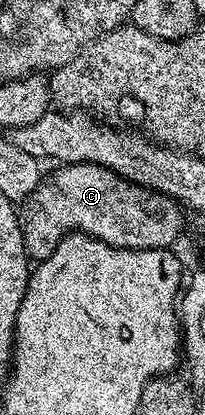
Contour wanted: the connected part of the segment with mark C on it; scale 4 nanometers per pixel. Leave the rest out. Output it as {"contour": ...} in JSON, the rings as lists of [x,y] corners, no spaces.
{"contour":[[[66,163],[56,168],[58,171],[53,171],[42,178],[41,184],[33,190],[33,192],[26,197],[19,207],[19,218],[21,220],[21,232],[23,233],[23,245],[25,246],[25,252],[29,254],[30,260],[40,261],[51,257],[51,253],[55,253],[55,245],[59,245],[59,241],[64,235],[72,235],[74,231],[82,231],[85,235],[93,235],[99,241],[103,241],[107,245],[112,247],[126,247],[127,249],[155,249],[156,247],[164,247],[166,249],[172,248],[171,245],[181,235],[181,211],[182,208],[178,206],[173,199],[169,197],[161,197],[157,203],[157,215],[152,215],[149,212],[147,204],[141,200],[142,192],[138,190],[136,186],[130,185],[116,172],[110,170],[107,167],[100,167],[98,163]]]}

